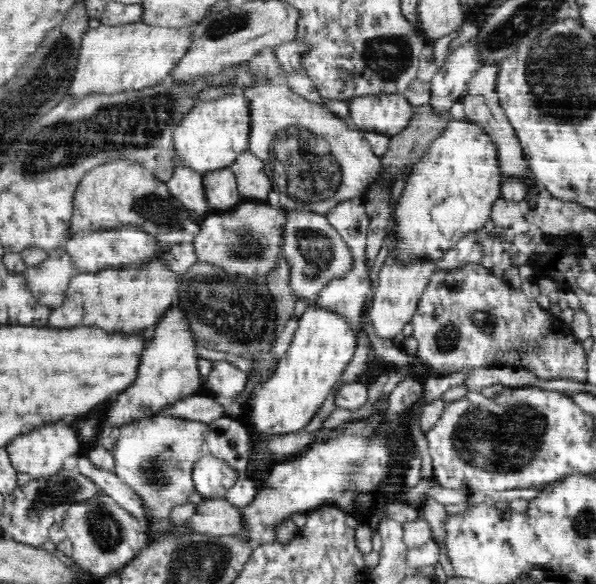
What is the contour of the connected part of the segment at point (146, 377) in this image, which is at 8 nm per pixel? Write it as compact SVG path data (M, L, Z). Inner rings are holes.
M176 305L173 306L173 310L166 312L154 330L133 388L125 390L125 394L121 394L117 398L117 402L109 406L109 410L101 422L105 426L100 426L100 432L105 430L118 432L123 425L137 419L151 417L159 411L164 411L165 408L175 404L178 400L204 392L202 389L203 378L199 376L197 369L198 358L196 357L195 344L197 342L188 330L183 313L176 308Z

